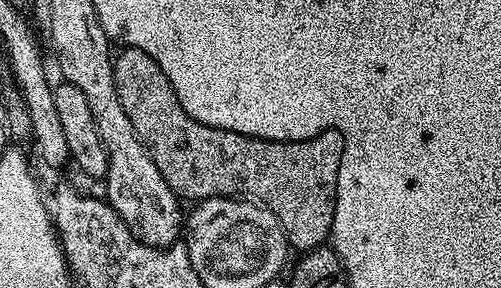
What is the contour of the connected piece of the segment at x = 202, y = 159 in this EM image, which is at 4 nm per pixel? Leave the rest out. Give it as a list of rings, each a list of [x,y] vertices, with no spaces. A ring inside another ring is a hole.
[[[124,48],[122,50],[123,54],[116,56],[114,58],[113,64],[115,67],[115,70],[113,71],[113,79],[115,80],[115,86],[117,87],[117,99],[121,99],[121,107],[125,107],[125,115],[129,115],[129,123],[133,123],[133,131],[137,131],[137,135],[141,139],[141,143],[145,143],[145,147],[149,151],[149,155],[153,159],[153,163],[157,163],[157,171],[161,171],[161,175],[165,179],[165,183],[169,183],[169,187],[171,190],[175,193],[175,196],[180,199],[186,199],[186,197],[192,197],[192,202],[198,203],[200,201],[205,200],[206,197],[235,197],[238,195],[240,198],[243,199],[250,199],[260,205],[263,206],[264,209],[268,209],[270,213],[274,215],[274,217],[277,218],[277,220],[281,223],[281,227],[283,228],[283,233],[285,236],[287,236],[287,244],[290,246],[292,250],[295,249],[313,249],[309,251],[315,251],[319,248],[318,245],[322,243],[323,240],[330,238],[333,233],[333,211],[335,210],[335,196],[337,195],[337,170],[336,166],[341,165],[341,155],[342,155],[342,139],[340,137],[335,137],[334,134],[328,134],[327,137],[320,138],[319,141],[314,139],[305,139],[304,141],[266,141],[265,139],[257,139],[256,137],[250,137],[249,135],[237,135],[237,131],[225,131],[224,129],[218,129],[217,127],[209,127],[205,123],[197,123],[197,119],[193,119],[188,113],[185,111],[185,107],[181,107],[181,103],[177,103],[177,95],[173,91],[173,87],[169,83],[169,79],[165,79],[165,71],[161,71],[161,67],[157,67],[157,63],[151,58],[149,55],[145,55],[145,51],[143,49],[128,49]],[[271,165],[283,165],[283,167],[287,167],[287,171],[289,173],[293,173],[293,175],[303,175],[303,179],[307,179],[309,181],[309,189],[293,189],[293,217],[287,213],[287,209],[275,209],[277,205],[271,205]]]

